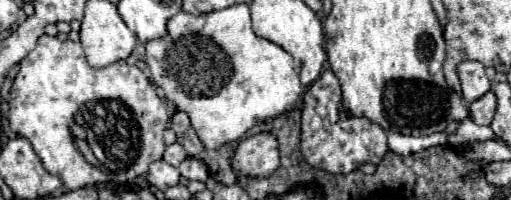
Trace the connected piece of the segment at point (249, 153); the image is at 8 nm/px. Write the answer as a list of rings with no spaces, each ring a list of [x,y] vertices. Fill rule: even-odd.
[[[256,133],[242,139],[232,155],[232,169],[244,177],[268,177],[278,169],[278,165],[280,151],[272,133]]]

